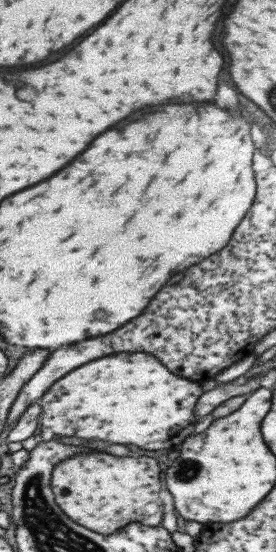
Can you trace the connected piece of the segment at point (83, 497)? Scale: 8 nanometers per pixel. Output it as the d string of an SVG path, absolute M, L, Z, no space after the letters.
M107 453L75 455L58 461L50 475L54 502L71 521L85 529L109 535L124 525L137 522L155 527L163 515L159 498L157 460L145 457L113 457Z

